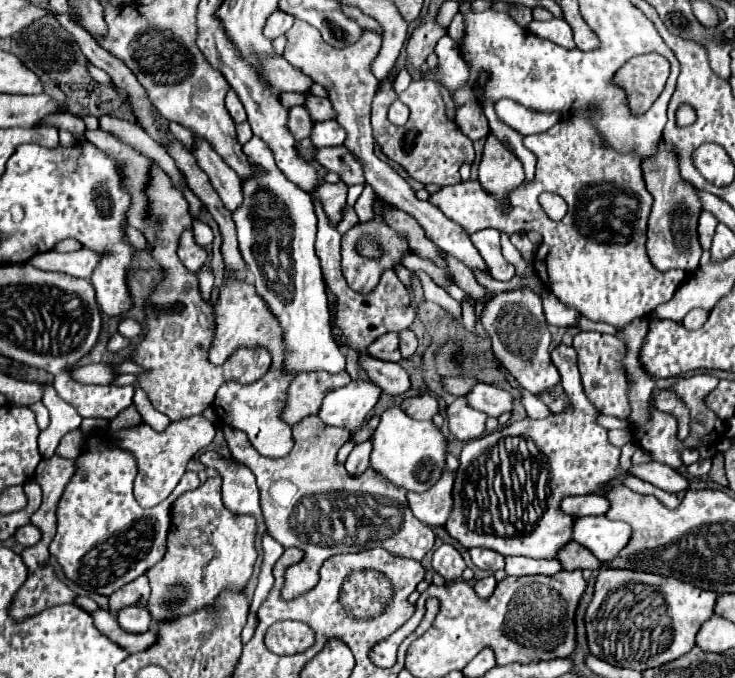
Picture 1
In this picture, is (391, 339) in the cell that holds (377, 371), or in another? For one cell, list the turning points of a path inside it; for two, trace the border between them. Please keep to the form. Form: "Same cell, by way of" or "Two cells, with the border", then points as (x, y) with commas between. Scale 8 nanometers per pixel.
Two cells, with the border (367, 351), (371, 356), (381, 359), (382, 361), (399, 363)

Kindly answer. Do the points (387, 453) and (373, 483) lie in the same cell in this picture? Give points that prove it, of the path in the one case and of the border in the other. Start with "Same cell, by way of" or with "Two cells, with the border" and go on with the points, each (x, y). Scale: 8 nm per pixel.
Two cells, with the border (370, 467), (373, 467), (382, 477), (387, 478), (395, 486), (402, 487), (402, 489), (408, 491)

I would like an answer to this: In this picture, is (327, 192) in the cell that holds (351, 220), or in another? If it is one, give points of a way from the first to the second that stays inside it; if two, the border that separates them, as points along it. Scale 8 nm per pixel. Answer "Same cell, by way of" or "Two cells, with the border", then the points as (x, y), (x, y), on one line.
Two cells, with the border (336, 226), (337, 222), (341, 221), (342, 211), (344, 210), (346, 204)

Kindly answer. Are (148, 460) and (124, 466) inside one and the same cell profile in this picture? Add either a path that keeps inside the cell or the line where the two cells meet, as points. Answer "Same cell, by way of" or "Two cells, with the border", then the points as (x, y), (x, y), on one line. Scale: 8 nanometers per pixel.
Two cells, with the border (109, 430), (110, 443), (115, 448), (128, 450), (137, 461), (138, 474), (134, 481), (134, 497), (139, 504)

